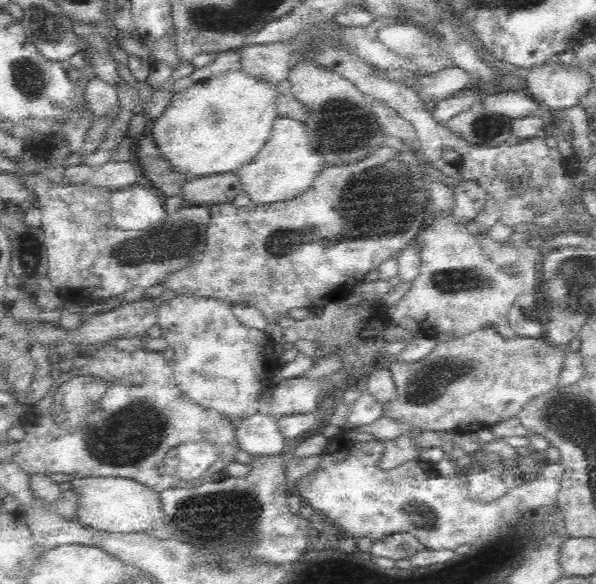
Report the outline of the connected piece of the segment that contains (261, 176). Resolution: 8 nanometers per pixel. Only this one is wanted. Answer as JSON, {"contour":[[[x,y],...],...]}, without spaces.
{"contour":[[[276,119],[270,131],[266,145],[254,160],[236,171],[243,192],[258,205],[274,204],[302,195],[326,167],[322,155],[310,145],[304,123],[294,119]]]}

